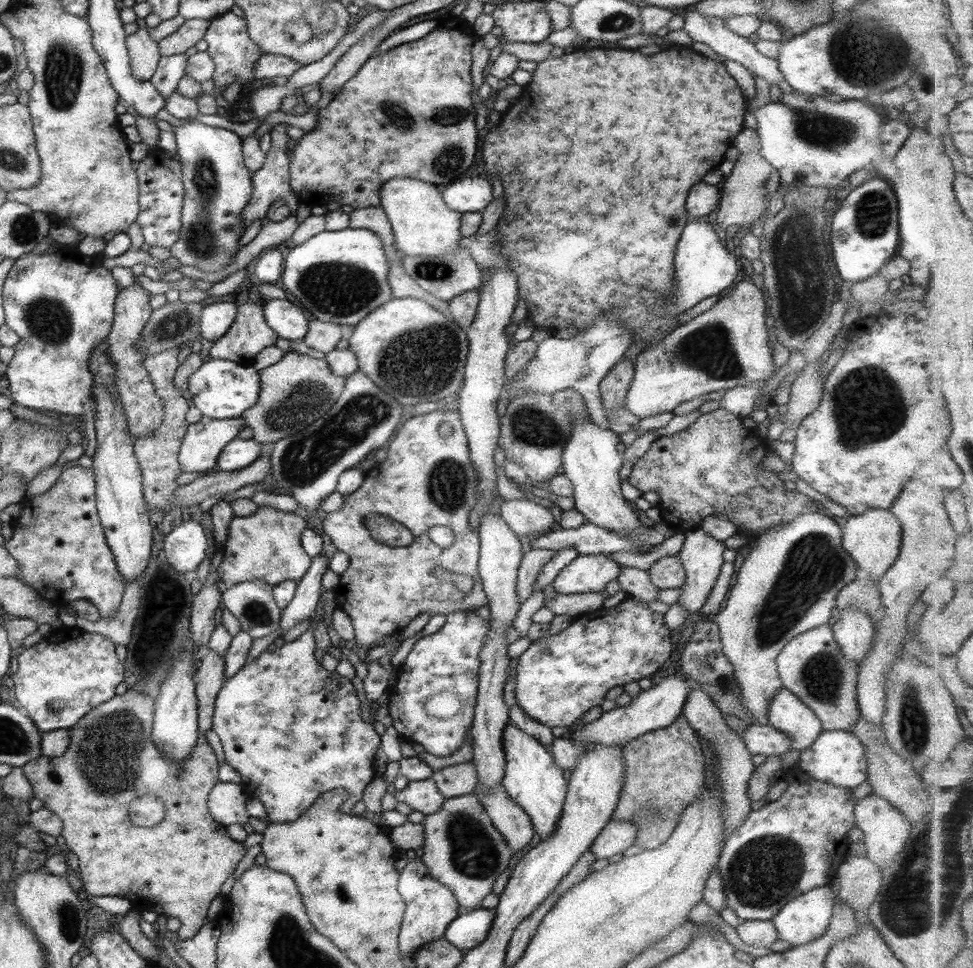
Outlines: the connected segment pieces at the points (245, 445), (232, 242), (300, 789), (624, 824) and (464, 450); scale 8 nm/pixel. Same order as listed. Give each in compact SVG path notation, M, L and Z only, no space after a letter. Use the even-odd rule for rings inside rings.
M236 437L222 449L218 455L216 466L220 471L234 472L246 468L260 455L260 444L252 439L242 440Z
M198 121L174 127L172 132L180 155L185 196L179 237L169 250L182 266L218 272L231 264L239 251L238 242L245 231L242 213L252 199L252 173L244 162L242 138Z
M319 601L315 614L316 616L311 618L310 628L308 628L305 633L302 633L296 640L288 642L274 651L266 650L255 661L249 664L246 663L238 674L235 674L225 682L215 701L215 711L213 712L211 729L218 734L221 740L225 752L225 761L239 772L242 790L245 792L248 800L251 798L259 798L262 801L270 823L291 823L294 820L298 820L321 794L334 790L335 788L345 788L349 792L347 802L345 802L340 809L344 813L350 814L354 805L363 799L365 787L376 777L373 762L376 749L381 746L381 736L374 730L373 722L362 720L360 700L358 699L352 682L341 679L341 676L336 671L330 672L326 670L321 663L316 661L316 656L314 655L316 648L314 629L316 629L318 621L320 621L324 615L324 603L322 601ZM332 680L339 680L340 691L336 695L329 695L328 692L326 692L326 688L324 688L326 687L326 683Z
M613 820L604 827L602 833L591 846L596 859L610 858L633 845L638 829L629 820Z
M452 408L414 415L403 421L394 435L394 440L386 445L386 458L365 472L365 479L358 490L343 495L343 505L327 514L322 526L339 552L345 553L350 559L350 566L340 575L335 603L337 609L346 612L352 620L357 644L367 650L378 646L384 636L400 634L420 614L430 614L431 617L438 614L447 616L457 611L476 610L480 606L488 606L489 599L484 593L482 579L478 573L479 531L471 531L468 524L468 515L477 504L477 474L469 459L467 436L463 429L461 414L456 408ZM440 422L452 424L454 434L450 438L442 438L438 434ZM369 514L380 514L404 525L414 535L413 544L408 547L390 547L378 543L365 525L365 518ZM433 526L448 526L452 529L455 534L452 547L442 549L432 542L429 530ZM436 567L446 568L448 573L461 573L470 577L474 582L472 590L464 594L458 588L454 588L454 584L438 580L432 572Z

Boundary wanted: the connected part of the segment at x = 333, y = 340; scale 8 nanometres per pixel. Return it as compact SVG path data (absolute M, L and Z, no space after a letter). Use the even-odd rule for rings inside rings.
M311 318L303 340L311 349L326 355L337 349L337 344L340 342L344 332L345 327L342 325Z

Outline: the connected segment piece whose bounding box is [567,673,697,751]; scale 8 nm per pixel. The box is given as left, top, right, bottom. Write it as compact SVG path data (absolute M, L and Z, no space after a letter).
M680 673L670 675L662 683L652 686L650 690L640 692L630 705L604 711L597 720L572 728L567 736L575 744L580 744L581 751L582 746L587 748L591 742L603 746L624 746L639 736L670 726L681 715L688 692L695 686L697 685L694 682L684 675L680 676Z

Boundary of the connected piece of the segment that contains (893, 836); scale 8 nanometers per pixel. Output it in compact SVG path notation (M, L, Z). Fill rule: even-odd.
M867 795L858 799L854 814L855 824L864 833L862 842L867 848L866 856L882 870L894 860L895 854L904 846L905 840L908 840L912 824L894 805L878 796Z

